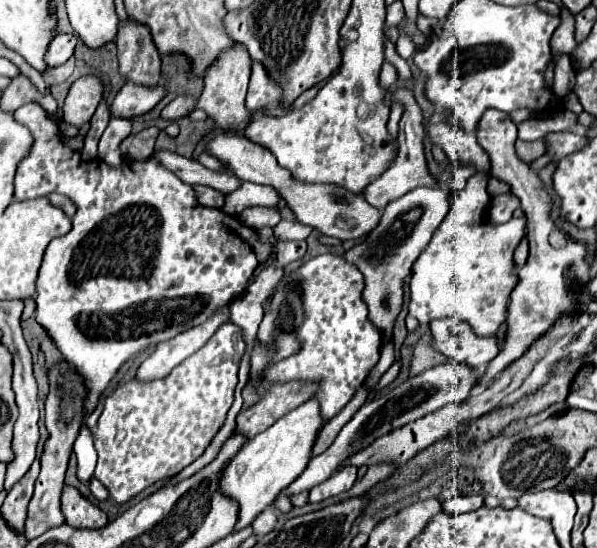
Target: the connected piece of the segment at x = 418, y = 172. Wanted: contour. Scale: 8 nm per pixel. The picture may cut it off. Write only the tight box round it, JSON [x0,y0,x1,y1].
[363,89,437,209]

